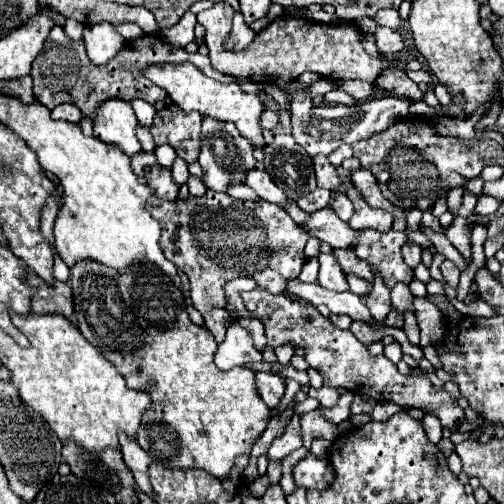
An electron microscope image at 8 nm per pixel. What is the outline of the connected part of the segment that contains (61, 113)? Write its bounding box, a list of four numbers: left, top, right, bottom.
[52,104,84,124]

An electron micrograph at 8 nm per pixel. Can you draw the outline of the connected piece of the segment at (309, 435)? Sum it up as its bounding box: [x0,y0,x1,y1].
[300,410,340,450]

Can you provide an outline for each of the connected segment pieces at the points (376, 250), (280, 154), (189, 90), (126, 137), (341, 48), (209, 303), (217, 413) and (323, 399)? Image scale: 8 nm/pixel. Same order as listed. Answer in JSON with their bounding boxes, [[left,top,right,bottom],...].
[[354,230,414,288],[262,110,316,200],[144,62,266,148],[94,100,142,156],[198,4,392,86],[146,190,308,314],[70,260,268,480],[308,386,340,406]]

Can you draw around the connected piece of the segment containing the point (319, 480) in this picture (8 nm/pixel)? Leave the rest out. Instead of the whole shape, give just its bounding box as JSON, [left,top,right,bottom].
[294,452,334,490]

